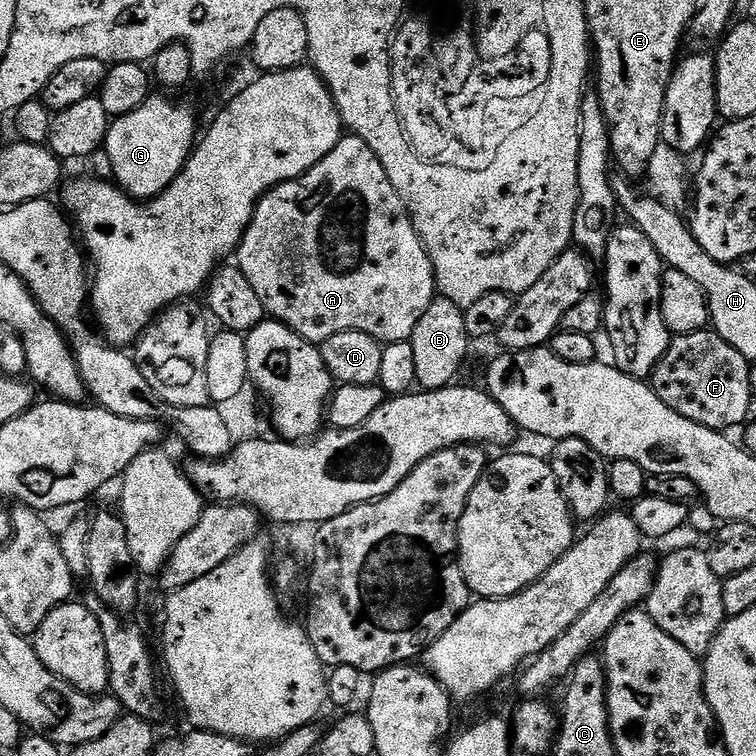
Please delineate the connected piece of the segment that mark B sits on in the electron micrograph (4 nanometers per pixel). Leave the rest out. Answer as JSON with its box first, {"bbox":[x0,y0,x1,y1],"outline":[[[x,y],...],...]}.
{"bbox":[411,298,470,389],"outline":[[[437,298],[430,302],[430,310],[422,314],[418,326],[414,326],[411,341],[414,350],[414,374],[421,389],[447,388],[457,383],[456,375],[464,368],[468,356],[470,338],[466,334],[464,309],[454,302]]]}

